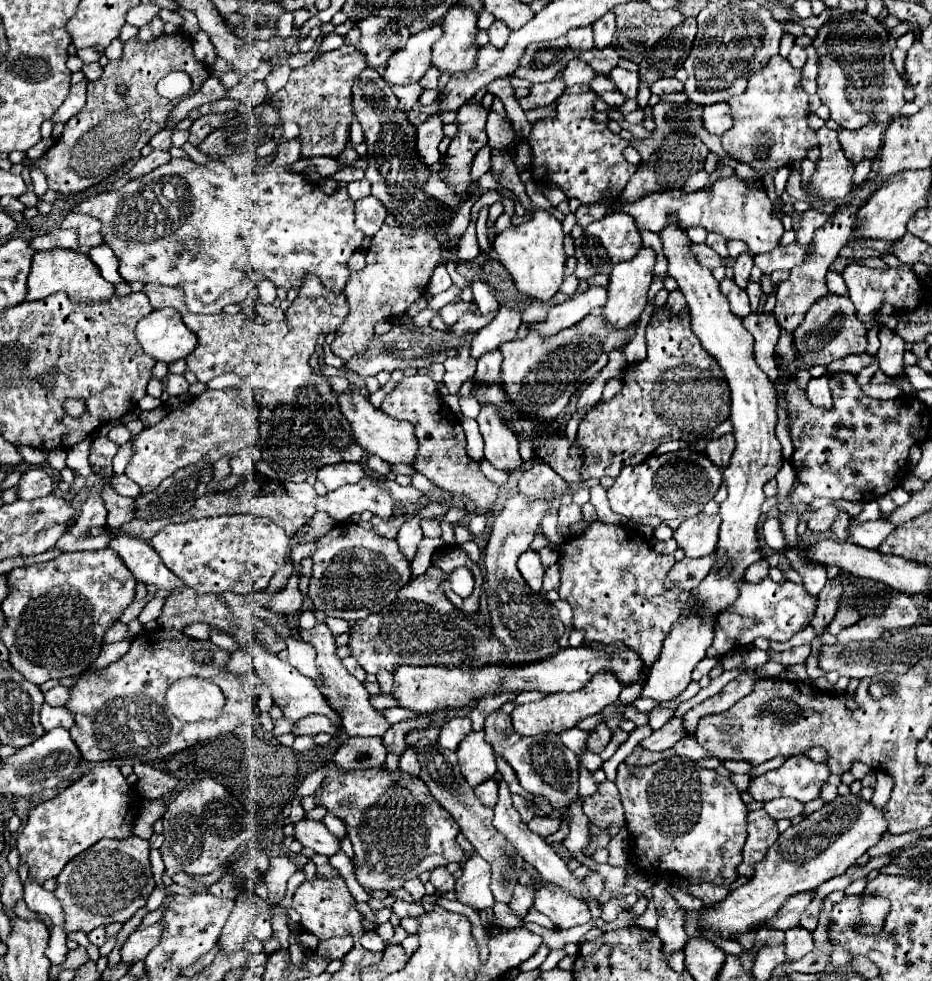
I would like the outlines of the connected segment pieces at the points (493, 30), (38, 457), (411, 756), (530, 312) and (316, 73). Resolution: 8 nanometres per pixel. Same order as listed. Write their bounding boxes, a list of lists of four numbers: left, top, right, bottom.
[[488,21,510,47],[17,446,47,465],[398,747,420,777],[522,301,550,325],[270,45,366,157]]

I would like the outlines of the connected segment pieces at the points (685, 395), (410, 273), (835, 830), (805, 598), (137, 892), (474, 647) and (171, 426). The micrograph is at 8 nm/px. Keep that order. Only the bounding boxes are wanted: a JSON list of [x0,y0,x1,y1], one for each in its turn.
[[576,309,728,479],[332,225,440,361],[700,793,888,939],[706,577,816,657],[54,837,154,933],[348,567,508,673],[124,389,258,493]]

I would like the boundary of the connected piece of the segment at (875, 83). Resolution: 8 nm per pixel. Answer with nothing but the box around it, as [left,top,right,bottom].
[812,9,906,129]

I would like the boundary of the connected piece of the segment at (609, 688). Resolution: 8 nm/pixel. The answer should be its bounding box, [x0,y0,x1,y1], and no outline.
[512,673,622,737]

